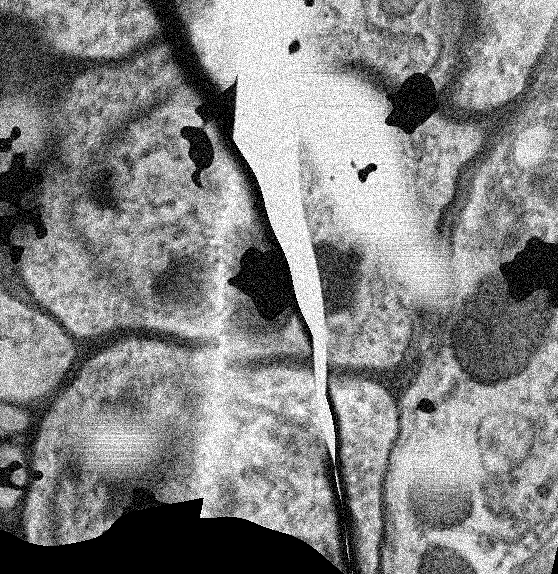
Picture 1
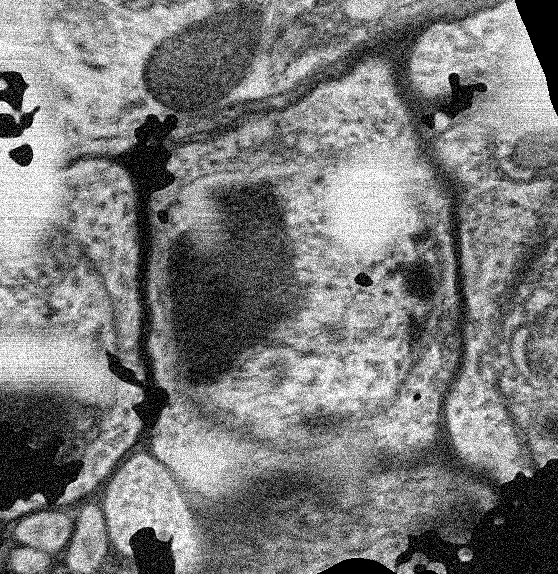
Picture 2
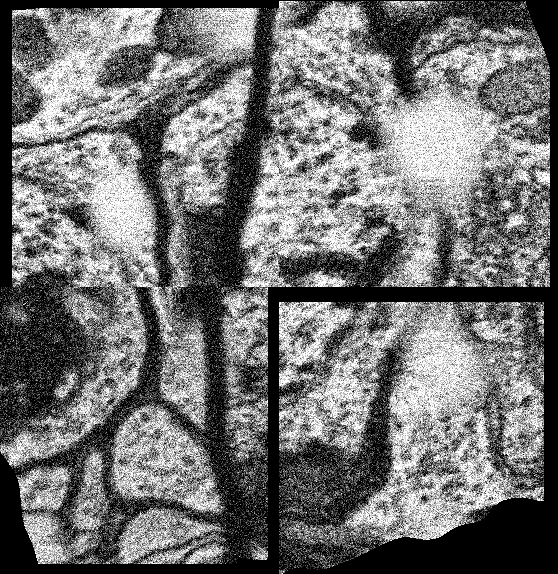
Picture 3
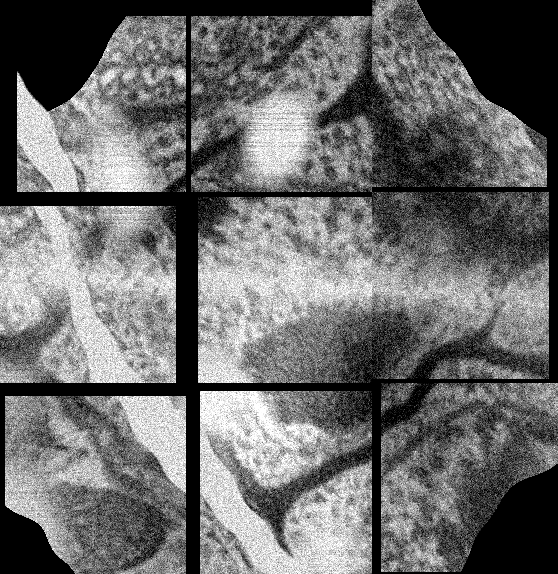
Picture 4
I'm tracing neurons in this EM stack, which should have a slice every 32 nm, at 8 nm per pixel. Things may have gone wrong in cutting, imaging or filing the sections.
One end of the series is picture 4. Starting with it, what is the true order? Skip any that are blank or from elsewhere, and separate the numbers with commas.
4, 2, 1, 3

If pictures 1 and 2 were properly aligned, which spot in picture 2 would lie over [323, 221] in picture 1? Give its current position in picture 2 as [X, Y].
[310, 217]

